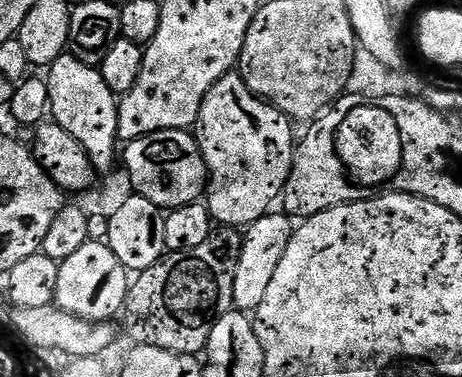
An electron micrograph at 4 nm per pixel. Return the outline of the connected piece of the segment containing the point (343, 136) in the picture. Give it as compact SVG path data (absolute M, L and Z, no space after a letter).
M361 103L356 109L347 111L344 121L337 131L336 145L345 171L348 172L349 178L359 186L376 189L379 188L378 185L389 184L393 177L400 172L401 163L404 160L401 130L398 129L398 123L394 119L394 115L387 113L386 109L382 109L378 103L372 103L372 105Z

